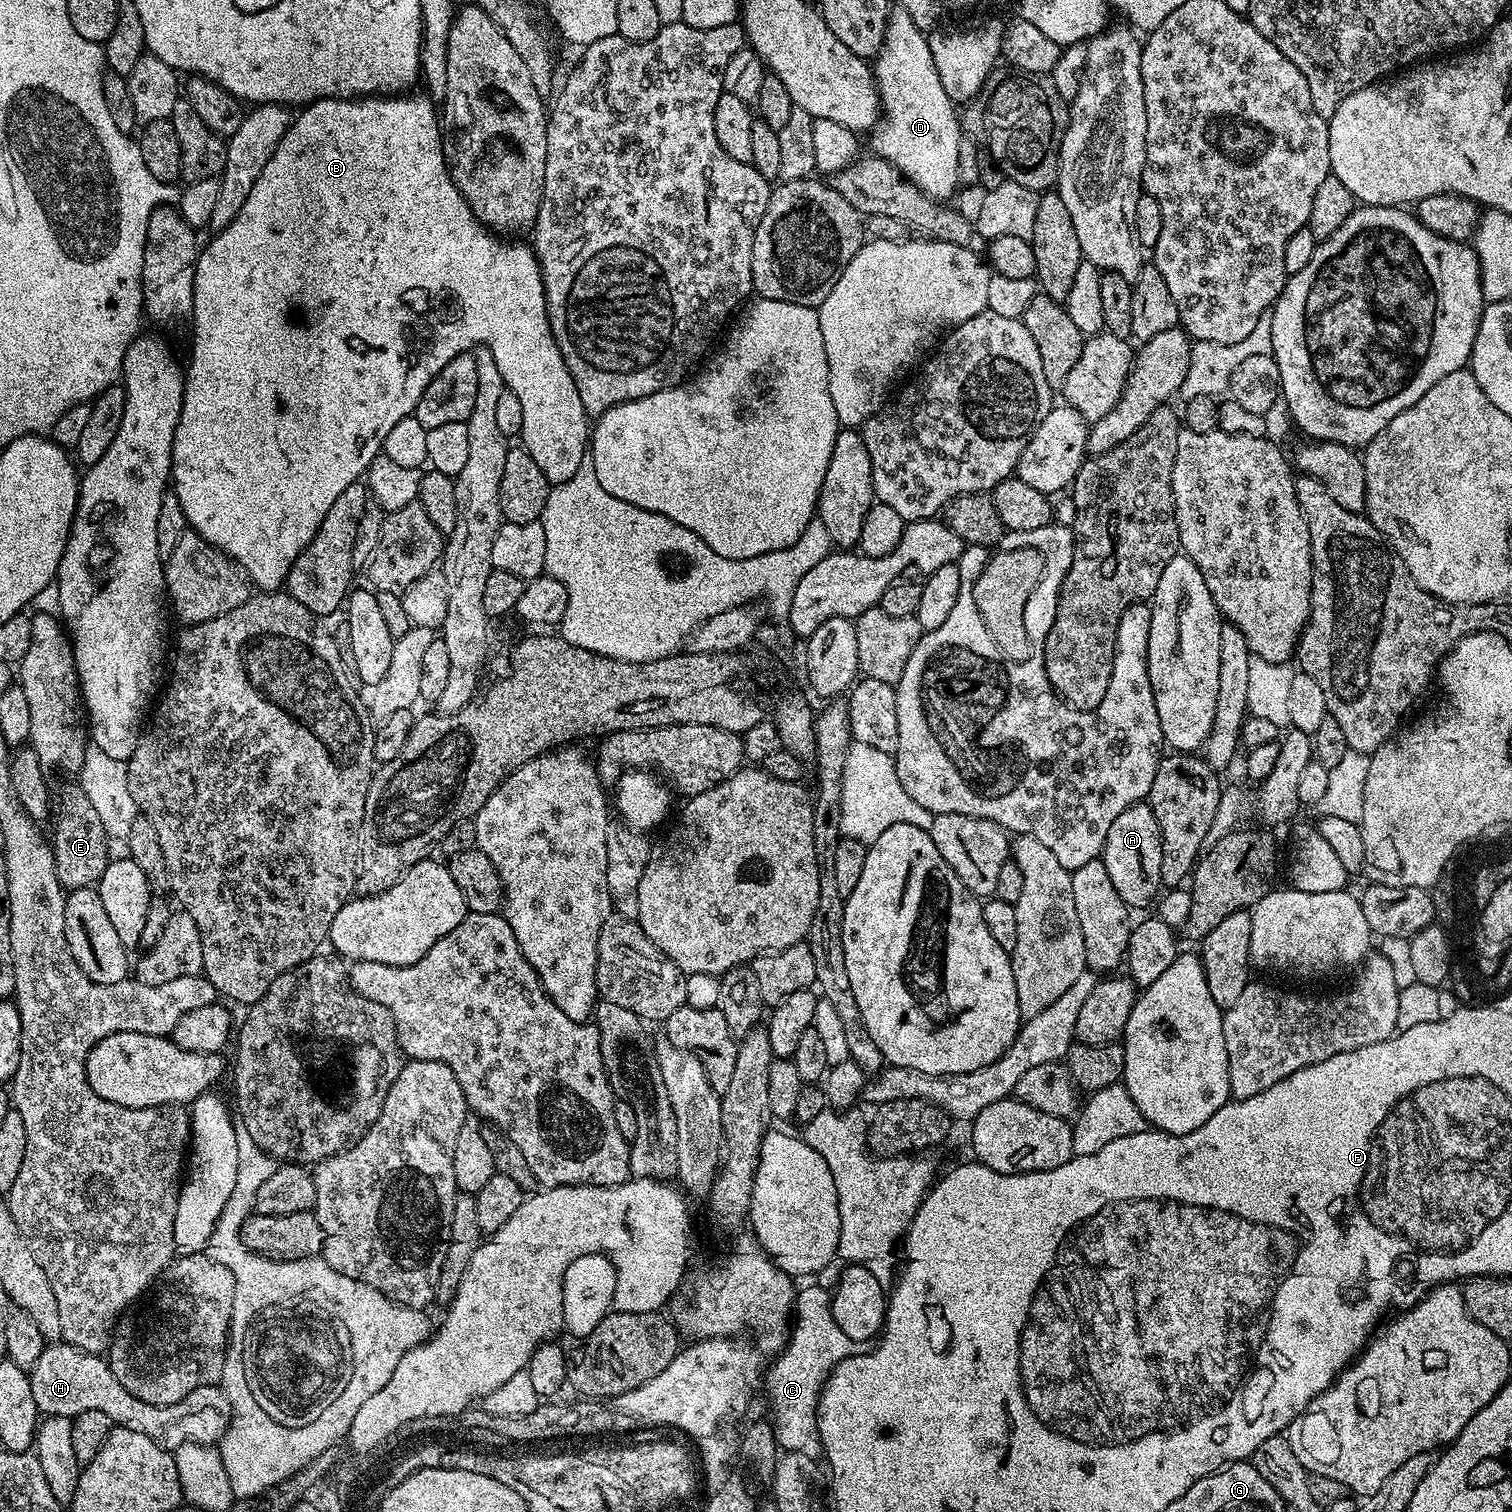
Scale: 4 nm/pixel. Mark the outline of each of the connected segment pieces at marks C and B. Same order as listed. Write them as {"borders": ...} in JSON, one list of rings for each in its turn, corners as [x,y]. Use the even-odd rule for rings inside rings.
{"borders":[[[[808,1282],[797,1291],[794,1301],[794,1319],[790,1324],[787,1344],[775,1357],[772,1369],[767,1369],[763,1391],[768,1391],[768,1404],[772,1407],[770,1423],[776,1429],[777,1445],[784,1452],[797,1452],[813,1458],[821,1455],[820,1431],[816,1421],[816,1408],[820,1404],[820,1391],[828,1375],[838,1362],[857,1355],[858,1345],[838,1327],[832,1313],[832,1294],[820,1284]]],[[[373,94],[373,95],[371,95],[371,96],[369,96],[369,97],[367,97],[367,98],[329,98],[329,99],[327,99],[327,100],[316,100],[316,101],[314,101],[314,103],[313,103],[313,104],[310,104],[310,105],[307,105],[307,107],[305,107],[305,108],[304,108],[304,109],[303,109],[303,111],[301,111],[301,112],[304,112],[304,113],[302,113],[302,114],[301,114],[301,116],[300,116],[300,117],[298,117],[298,118],[297,118],[297,120],[296,120],[296,117],[295,117],[295,119],[293,119],[293,120],[292,120],[292,121],[291,121],[291,123],[289,123],[289,125],[288,125],[288,129],[287,129],[287,130],[286,130],[286,134],[282,134],[282,138],[281,138],[281,139],[280,139],[280,141],[279,141],[279,142],[278,142],[278,146],[277,146],[277,147],[276,147],[276,149],[275,149],[275,150],[274,150],[274,154],[273,154],[273,155],[272,155],[272,157],[271,157],[271,158],[270,158],[270,162],[266,162],[266,166],[262,166],[262,174],[258,174],[258,182],[254,182],[254,190],[250,190],[250,194],[249,194],[249,195],[248,195],[248,197],[247,197],[247,198],[246,198],[246,202],[242,202],[242,210],[238,210],[238,214],[237,214],[237,215],[236,215],[236,217],[235,217],[235,218],[234,218],[234,220],[233,220],[233,221],[232,221],[232,222],[230,222],[230,224],[229,224],[229,225],[228,225],[228,226],[226,226],[226,227],[225,227],[225,228],[221,228],[221,229],[219,229],[219,231],[217,231],[217,232],[216,232],[216,233],[215,233],[215,235],[216,235],[216,237],[214,237],[214,238],[213,238],[213,240],[212,240],[212,241],[210,241],[210,242],[209,242],[209,244],[208,244],[208,245],[206,245],[206,246],[205,246],[205,248],[204,248],[204,245],[203,245],[203,248],[202,248],[202,251],[201,251],[201,252],[200,252],[200,253],[199,253],[199,255],[197,255],[197,257],[196,257],[196,266],[195,266],[195,269],[194,269],[194,294],[193,294],[193,295],[192,295],[192,314],[191,314],[191,320],[190,320],[190,323],[192,323],[192,357],[190,357],[190,358],[189,358],[189,360],[188,360],[188,364],[187,364],[187,360],[186,360],[186,375],[185,375],[185,378],[184,378],[184,401],[183,401],[183,402],[182,402],[182,410],[181,410],[181,411],[180,411],[180,421],[179,421],[179,422],[177,422],[177,424],[176,424],[176,433],[175,433],[175,434],[174,434],[174,442],[173,442],[173,443],[172,443],[172,475],[171,475],[171,477],[170,477],[170,484],[171,484],[171,487],[172,487],[172,488],[173,488],[173,489],[174,489],[174,491],[175,491],[175,494],[176,494],[176,497],[177,497],[177,498],[178,498],[178,502],[179,502],[179,503],[180,503],[180,505],[181,505],[181,506],[182,506],[182,514],[186,514],[186,518],[187,518],[187,519],[188,519],[188,526],[189,526],[189,529],[191,529],[191,531],[193,531],[193,532],[197,532],[197,533],[198,533],[198,534],[199,534],[199,535],[200,535],[200,536],[201,536],[201,538],[203,538],[203,540],[205,540],[205,541],[206,541],[206,542],[210,542],[210,543],[211,543],[211,544],[212,544],[212,545],[213,545],[213,546],[214,546],[214,547],[216,547],[216,548],[219,548],[219,549],[220,549],[220,551],[222,551],[222,552],[225,552],[225,554],[227,554],[227,555],[228,555],[228,558],[229,558],[229,560],[231,560],[231,561],[232,561],[232,563],[233,563],[233,564],[235,564],[235,565],[236,565],[236,567],[237,567],[237,568],[239,568],[239,569],[240,569],[240,571],[241,571],[241,572],[243,572],[243,573],[244,573],[244,575],[245,575],[245,577],[247,577],[247,579],[248,579],[248,580],[249,580],[249,581],[251,581],[251,583],[252,583],[252,584],[253,584],[253,585],[255,585],[255,587],[256,587],[256,584],[257,584],[257,586],[258,586],[258,587],[257,587],[257,589],[260,589],[260,590],[276,590],[276,589],[279,589],[279,588],[280,588],[280,587],[281,587],[281,585],[283,585],[283,584],[284,584],[284,583],[285,583],[285,581],[287,581],[287,578],[288,578],[288,571],[289,571],[289,570],[290,570],[290,566],[291,566],[291,565],[292,565],[292,563],[293,563],[293,562],[294,562],[294,561],[296,561],[296,559],[297,559],[297,558],[298,558],[298,554],[302,554],[302,550],[306,550],[306,546],[307,546],[307,545],[308,545],[308,544],[309,544],[309,543],[310,543],[310,542],[311,542],[311,541],[312,541],[312,539],[313,539],[313,538],[314,538],[314,534],[315,534],[315,533],[316,533],[316,531],[317,531],[317,530],[318,530],[318,526],[322,526],[322,518],[326,518],[326,510],[330,510],[330,506],[334,506],[334,498],[338,498],[338,494],[342,494],[342,490],[346,490],[346,486],[350,486],[350,485],[351,485],[351,484],[354,484],[354,483],[357,483],[357,481],[359,481],[359,480],[360,480],[360,479],[361,479],[361,477],[363,477],[363,476],[364,476],[364,475],[365,475],[365,473],[367,473],[367,470],[368,470],[368,467],[369,467],[369,466],[370,466],[370,462],[374,462],[374,458],[375,458],[375,457],[376,457],[376,456],[379,456],[379,455],[381,455],[381,452],[382,452],[382,449],[383,449],[383,446],[384,446],[384,443],[385,443],[385,442],[386,442],[386,434],[390,434],[390,430],[391,430],[391,428],[392,428],[392,427],[394,427],[394,426],[395,426],[395,425],[396,425],[396,423],[398,423],[398,422],[402,422],[402,418],[406,418],[406,417],[407,417],[407,416],[411,416],[411,415],[413,415],[413,413],[415,413],[415,411],[416,411],[416,407],[417,407],[417,406],[418,406],[418,398],[422,398],[422,394],[426,394],[426,386],[430,386],[430,382],[434,382],[434,378],[435,378],[435,377],[436,377],[436,375],[437,375],[437,374],[438,374],[438,370],[442,370],[442,366],[446,366],[446,362],[450,362],[450,358],[454,358],[454,357],[455,357],[455,356],[457,356],[457,355],[458,355],[458,354],[462,354],[462,353],[463,353],[463,352],[472,352],[472,351],[473,351],[473,349],[475,349],[475,348],[476,348],[476,347],[477,347],[477,346],[483,346],[483,347],[485,347],[485,348],[488,348],[488,349],[489,349],[489,350],[490,350],[490,354],[491,354],[491,355],[492,355],[492,357],[493,357],[493,358],[494,358],[494,362],[498,362],[498,374],[502,374],[502,378],[503,378],[503,379],[504,379],[504,387],[505,387],[505,389],[508,389],[508,390],[510,390],[510,391],[512,391],[512,392],[513,392],[513,393],[514,393],[514,394],[516,394],[516,395],[517,395],[517,396],[518,396],[518,399],[519,399],[519,401],[520,401],[520,402],[522,402],[522,422],[523,422],[523,423],[524,423],[524,425],[523,425],[523,426],[522,426],[522,428],[521,428],[521,430],[520,430],[520,432],[519,432],[519,435],[518,435],[518,436],[519,436],[519,439],[520,439],[520,440],[521,440],[521,441],[522,441],[522,446],[523,446],[523,448],[525,448],[525,449],[526,449],[526,451],[528,451],[528,453],[529,453],[529,454],[530,454],[530,458],[534,458],[534,460],[535,460],[535,461],[536,461],[536,462],[538,462],[538,467],[539,467],[539,468],[540,468],[540,469],[542,469],[542,474],[546,474],[546,478],[547,478],[547,479],[548,479],[548,482],[549,482],[549,485],[552,485],[552,486],[555,486],[555,485],[557,485],[557,484],[561,484],[561,483],[562,483],[562,482],[566,482],[566,481],[567,481],[567,480],[569,480],[569,479],[570,479],[570,478],[574,478],[574,474],[578,474],[578,466],[582,466],[582,462],[583,462],[583,461],[584,461],[584,459],[585,459],[585,458],[586,458],[586,453],[587,453],[587,452],[588,452],[588,451],[589,451],[589,448],[590,448],[590,417],[589,417],[589,414],[588,414],[588,411],[587,411],[587,410],[586,410],[586,409],[584,409],[584,407],[583,407],[583,406],[582,406],[582,398],[581,398],[581,397],[580,397],[580,395],[579,395],[579,394],[578,394],[578,386],[577,386],[577,385],[576,385],[576,383],[575,383],[575,382],[574,382],[574,378],[573,378],[573,377],[572,377],[572,375],[571,375],[571,374],[570,374],[570,370],[569,370],[569,369],[568,369],[568,367],[567,367],[567,366],[566,366],[566,362],[565,362],[565,361],[564,361],[564,359],[563,359],[563,358],[562,358],[562,354],[561,354],[561,353],[560,353],[560,351],[559,351],[559,350],[558,350],[558,342],[557,342],[557,341],[556,341],[556,339],[555,339],[555,338],[554,338],[554,334],[553,334],[553,333],[552,333],[552,331],[551,331],[551,330],[550,330],[550,322],[549,322],[549,321],[548,321],[548,307],[547,307],[547,306],[546,306],[546,294],[545,294],[545,293],[544,293],[544,283],[543,283],[543,282],[542,282],[542,274],[541,274],[541,273],[540,273],[540,264],[539,264],[539,262],[538,262],[538,261],[537,261],[537,260],[536,260],[536,253],[535,253],[535,251],[533,251],[533,249],[532,249],[532,248],[531,248],[531,247],[529,247],[529,245],[528,245],[528,244],[527,244],[527,243],[524,243],[524,244],[525,244],[525,245],[524,245],[524,244],[499,244],[499,242],[498,242],[498,241],[496,241],[496,240],[499,240],[499,239],[497,239],[497,237],[496,237],[496,236],[495,236],[495,235],[493,235],[493,233],[492,233],[492,232],[491,232],[491,231],[489,231],[489,229],[487,229],[487,228],[485,228],[485,227],[484,227],[484,225],[483,225],[483,224],[481,224],[481,222],[480,222],[480,219],[478,219],[478,218],[477,218],[477,217],[476,217],[476,215],[475,215],[475,214],[473,214],[473,213],[472,213],[472,211],[471,211],[471,210],[470,210],[470,206],[469,206],[469,205],[468,205],[468,203],[467,203],[467,202],[466,202],[466,198],[462,198],[462,194],[461,194],[461,193],[460,193],[460,191],[459,191],[459,190],[458,190],[458,186],[454,186],[454,182],[453,182],[453,181],[452,181],[452,179],[451,179],[451,178],[450,178],[450,174],[449,174],[449,173],[448,173],[448,163],[446,163],[446,161],[445,161],[445,160],[444,160],[444,141],[443,141],[443,139],[442,139],[442,120],[441,120],[441,117],[440,117],[440,116],[439,116],[439,115],[438,115],[438,108],[437,108],[437,105],[436,105],[436,108],[435,108],[435,106],[434,106],[434,105],[432,105],[432,104],[431,104],[431,102],[430,102],[430,101],[428,101],[428,100],[427,100],[427,98],[426,98],[426,97],[424,97],[424,96],[412,96],[412,95],[413,95],[413,94]]]]}

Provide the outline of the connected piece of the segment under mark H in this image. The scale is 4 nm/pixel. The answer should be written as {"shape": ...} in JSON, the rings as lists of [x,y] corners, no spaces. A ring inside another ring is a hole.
{"shape":[[[63,1342],[49,1343],[42,1350],[42,1358],[38,1358],[30,1369],[30,1390],[34,1394],[37,1413],[71,1418],[86,1410],[98,1410],[106,1414],[115,1427],[138,1430],[138,1434],[146,1434],[146,1438],[169,1450],[183,1444],[215,1445],[224,1437],[228,1423],[232,1421],[232,1407],[224,1396],[223,1387],[215,1384],[202,1386],[198,1390],[190,1390],[182,1402],[154,1406],[134,1398],[134,1394],[114,1378],[103,1355],[83,1352],[73,1344]]]}

